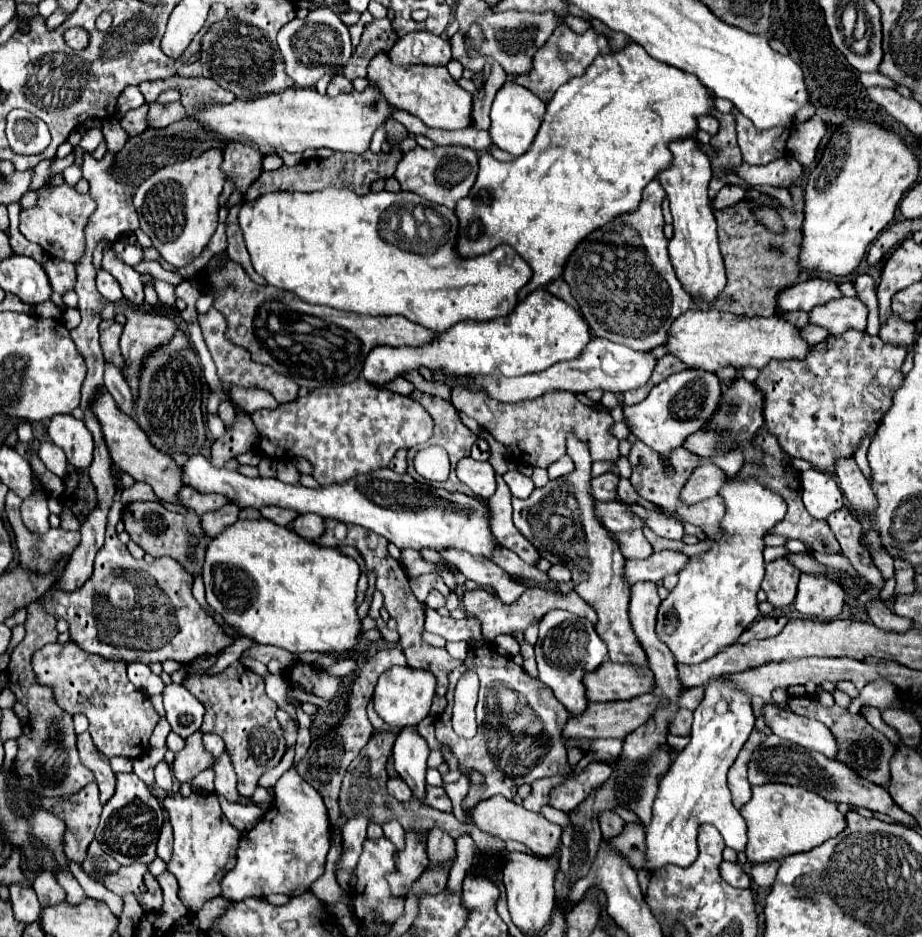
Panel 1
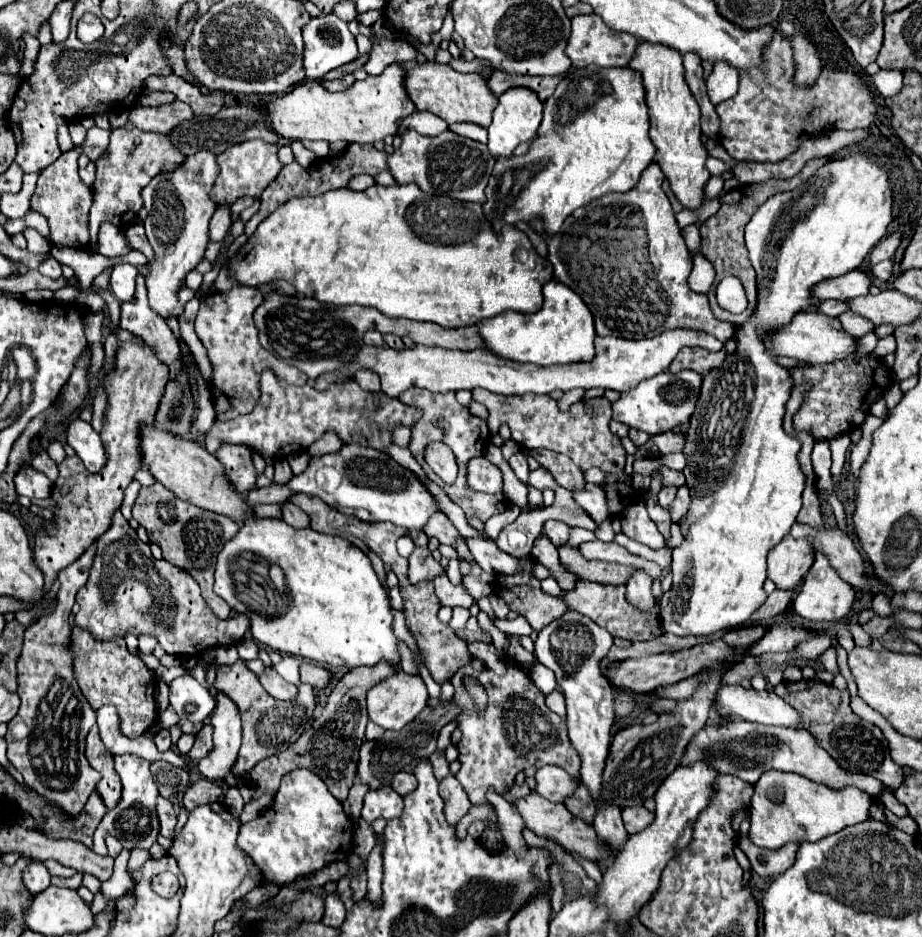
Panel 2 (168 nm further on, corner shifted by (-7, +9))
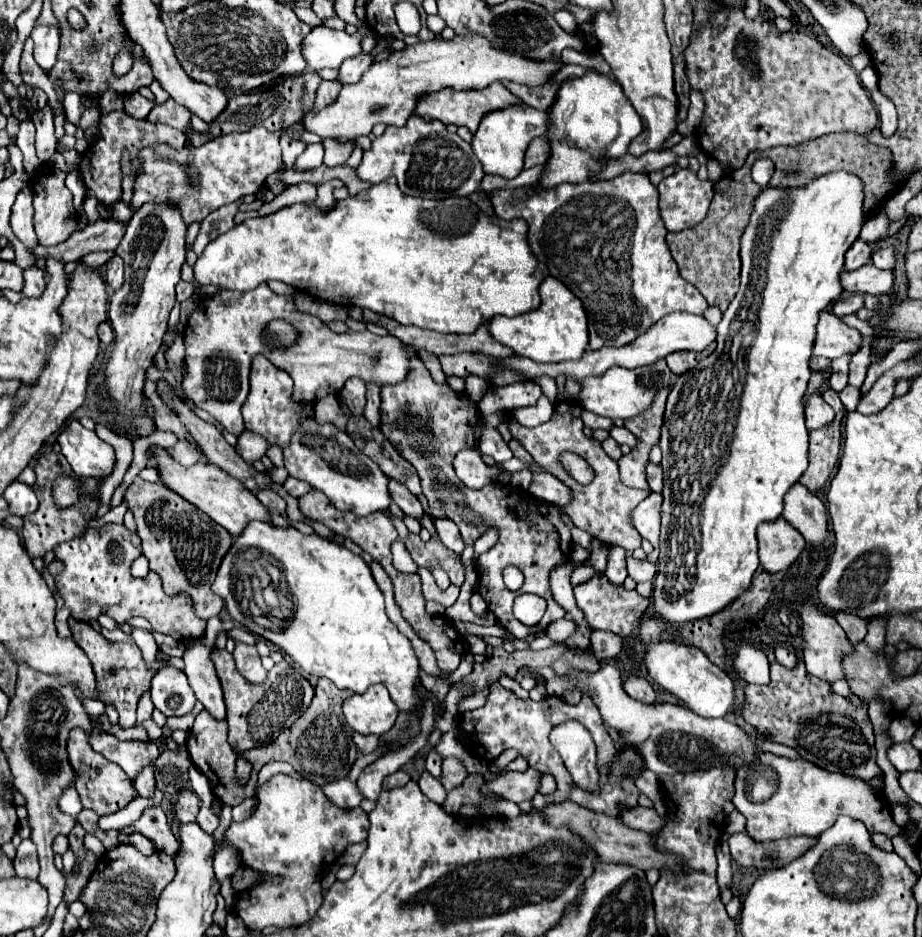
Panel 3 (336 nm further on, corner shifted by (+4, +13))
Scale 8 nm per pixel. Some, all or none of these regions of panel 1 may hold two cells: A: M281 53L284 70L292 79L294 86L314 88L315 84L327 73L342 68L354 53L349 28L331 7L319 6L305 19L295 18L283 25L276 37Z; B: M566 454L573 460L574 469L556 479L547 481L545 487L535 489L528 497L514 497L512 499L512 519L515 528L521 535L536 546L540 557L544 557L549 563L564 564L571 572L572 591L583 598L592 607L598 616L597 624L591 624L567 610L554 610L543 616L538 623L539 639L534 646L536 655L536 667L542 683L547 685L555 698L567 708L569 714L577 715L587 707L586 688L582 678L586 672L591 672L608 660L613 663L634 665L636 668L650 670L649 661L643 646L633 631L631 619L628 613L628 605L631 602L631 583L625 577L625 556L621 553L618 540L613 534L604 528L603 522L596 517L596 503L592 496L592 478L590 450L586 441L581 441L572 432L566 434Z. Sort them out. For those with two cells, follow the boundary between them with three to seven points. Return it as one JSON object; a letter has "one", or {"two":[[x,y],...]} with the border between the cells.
{"A":"one","B":{"two":[[594,624],[595,632],[607,648],[608,659]]}}

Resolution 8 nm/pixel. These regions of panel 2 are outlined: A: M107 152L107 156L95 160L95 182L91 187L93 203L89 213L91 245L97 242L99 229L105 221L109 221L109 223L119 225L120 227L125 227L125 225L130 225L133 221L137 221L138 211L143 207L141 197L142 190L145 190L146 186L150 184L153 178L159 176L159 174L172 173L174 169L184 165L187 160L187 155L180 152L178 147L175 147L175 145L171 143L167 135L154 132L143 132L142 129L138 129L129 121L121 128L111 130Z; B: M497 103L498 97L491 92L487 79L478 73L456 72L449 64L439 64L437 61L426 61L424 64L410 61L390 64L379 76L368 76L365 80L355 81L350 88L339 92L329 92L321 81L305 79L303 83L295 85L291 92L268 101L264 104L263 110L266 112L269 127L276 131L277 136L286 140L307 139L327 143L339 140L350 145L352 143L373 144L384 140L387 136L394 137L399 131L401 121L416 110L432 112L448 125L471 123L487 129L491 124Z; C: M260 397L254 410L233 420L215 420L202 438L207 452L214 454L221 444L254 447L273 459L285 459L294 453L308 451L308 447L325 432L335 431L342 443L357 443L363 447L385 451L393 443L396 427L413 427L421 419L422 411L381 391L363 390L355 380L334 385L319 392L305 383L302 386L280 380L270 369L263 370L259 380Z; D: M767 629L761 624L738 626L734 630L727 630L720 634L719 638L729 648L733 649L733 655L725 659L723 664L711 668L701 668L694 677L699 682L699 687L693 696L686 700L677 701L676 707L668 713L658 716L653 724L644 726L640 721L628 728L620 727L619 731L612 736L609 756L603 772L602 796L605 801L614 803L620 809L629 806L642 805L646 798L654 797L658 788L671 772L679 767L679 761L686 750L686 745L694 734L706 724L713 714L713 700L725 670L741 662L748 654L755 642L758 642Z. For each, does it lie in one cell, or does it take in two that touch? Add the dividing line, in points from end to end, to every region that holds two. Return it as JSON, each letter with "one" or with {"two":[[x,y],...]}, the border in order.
{"A":"one","B":{"two":[[400,64],[404,67],[405,72],[405,90],[416,109]]},"C":"one","D":"one"}

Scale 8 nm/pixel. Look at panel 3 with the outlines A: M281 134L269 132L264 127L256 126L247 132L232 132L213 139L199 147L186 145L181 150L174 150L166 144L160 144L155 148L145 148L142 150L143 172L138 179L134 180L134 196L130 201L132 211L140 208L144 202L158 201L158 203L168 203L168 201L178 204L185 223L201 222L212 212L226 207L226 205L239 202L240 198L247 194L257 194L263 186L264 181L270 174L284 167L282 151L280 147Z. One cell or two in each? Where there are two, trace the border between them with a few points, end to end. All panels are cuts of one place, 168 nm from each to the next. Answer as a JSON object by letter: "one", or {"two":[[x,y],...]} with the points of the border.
{"A":"one"}

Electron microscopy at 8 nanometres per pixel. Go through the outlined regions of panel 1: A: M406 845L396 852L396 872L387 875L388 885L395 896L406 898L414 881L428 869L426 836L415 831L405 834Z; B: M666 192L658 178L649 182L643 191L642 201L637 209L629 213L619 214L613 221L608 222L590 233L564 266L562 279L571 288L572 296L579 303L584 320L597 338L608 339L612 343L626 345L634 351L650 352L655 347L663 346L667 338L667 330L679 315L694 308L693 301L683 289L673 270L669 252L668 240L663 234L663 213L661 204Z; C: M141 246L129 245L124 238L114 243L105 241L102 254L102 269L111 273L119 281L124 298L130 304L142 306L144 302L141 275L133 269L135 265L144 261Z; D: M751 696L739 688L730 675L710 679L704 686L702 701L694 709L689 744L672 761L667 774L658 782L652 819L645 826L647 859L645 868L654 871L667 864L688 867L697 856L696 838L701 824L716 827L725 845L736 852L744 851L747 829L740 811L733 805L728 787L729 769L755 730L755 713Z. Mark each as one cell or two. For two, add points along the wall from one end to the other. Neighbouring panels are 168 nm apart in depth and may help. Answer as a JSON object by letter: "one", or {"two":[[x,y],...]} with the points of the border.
{"A":"one","B":"one","C":{"two":[[114,243],[112,250],[132,267]]},"D":"one"}

